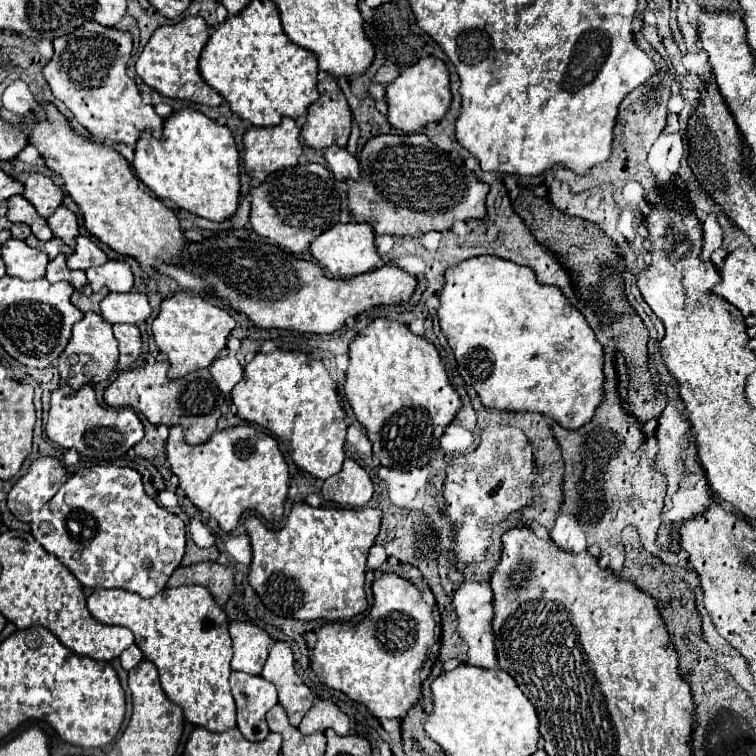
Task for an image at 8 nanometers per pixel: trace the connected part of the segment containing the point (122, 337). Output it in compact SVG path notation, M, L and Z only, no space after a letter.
M114 325L114 337L120 343L118 369L128 369L142 353L142 335L136 325Z

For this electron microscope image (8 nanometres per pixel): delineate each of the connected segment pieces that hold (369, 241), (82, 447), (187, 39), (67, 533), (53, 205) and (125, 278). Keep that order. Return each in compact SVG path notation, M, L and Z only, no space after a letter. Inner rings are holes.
M338 223L334 225L330 231L322 233L320 237L316 237L310 245L312 255L316 257L316 261L330 271L330 275L344 279L344 277L354 277L354 275L362 275L368 273L372 269L376 269L380 255L376 251L374 245L374 229L368 223Z
M68 385L58 387L52 393L50 413L44 431L50 437L50 441L62 445L64 449L76 449L84 457L100 457L100 459L116 459L124 455L128 449L132 449L144 437L142 421L132 409L128 407L114 409L98 405L96 393L90 385L84 385L78 391L70 389Z
M198 15L186 17L174 25L164 25L152 33L140 59L136 61L136 73L148 87L152 87L154 91L158 91L164 97L186 99L192 103L218 107L224 99L214 89L210 89L198 73L198 59L200 59L200 53L208 41L208 37L210 37L210 29L208 29L206 21Z
M96 465L76 471L58 489L58 493L32 513L30 533L52 555L56 555L84 587L122 587L140 597L154 597L180 565L186 547L184 521L158 507L158 503L144 493L142 477L136 469L116 465Z
M20 173L16 177L24 185L24 197L42 217L50 217L62 205L62 189L42 173Z
M108 261L102 267L92 267L86 271L86 275L94 293L98 293L102 287L108 287L110 291L130 291L134 285L130 265L124 261Z

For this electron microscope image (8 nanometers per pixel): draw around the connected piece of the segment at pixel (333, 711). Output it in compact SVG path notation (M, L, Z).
M318 699L300 723L300 733L310 735L324 729L334 729L338 735L348 735L348 717L332 701Z

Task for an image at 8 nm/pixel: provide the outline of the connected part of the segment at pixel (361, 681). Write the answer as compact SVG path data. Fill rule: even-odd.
M386 573L372 585L374 605L370 613L358 623L326 623L318 631L318 643L312 649L312 671L328 687L346 693L350 699L368 707L368 711L378 719L404 719L406 713L422 699L420 669L426 661L428 647L434 643L436 621L432 617L432 607L422 601L422 593L406 579Z

